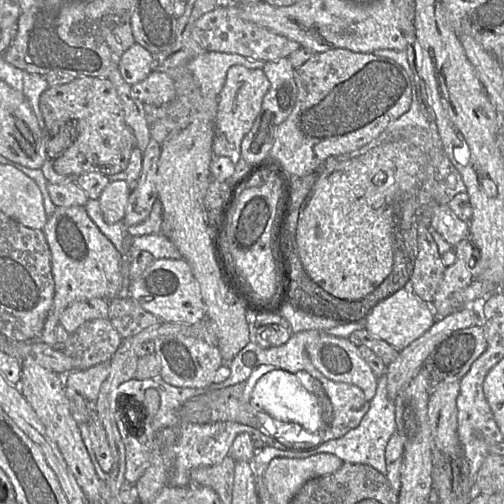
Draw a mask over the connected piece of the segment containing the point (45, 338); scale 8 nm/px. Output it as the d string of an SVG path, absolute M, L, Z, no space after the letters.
M85 206L56 207L43 231L51 255L55 292L40 341L61 348L56 340L56 327L63 312L76 301L91 298L111 301L118 297L123 289L123 258L88 216Z

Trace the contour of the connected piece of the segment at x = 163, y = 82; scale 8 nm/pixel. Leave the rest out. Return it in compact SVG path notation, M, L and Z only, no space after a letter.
M152 71L146 79L131 88L133 97L144 105L160 106L172 101L176 96L174 80L159 71Z

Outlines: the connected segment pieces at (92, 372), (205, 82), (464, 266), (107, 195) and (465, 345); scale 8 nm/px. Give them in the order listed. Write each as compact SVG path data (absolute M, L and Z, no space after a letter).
M102 363L86 370L75 370L64 376L66 390L74 390L86 400L95 403L100 387L109 374L109 363Z
M205 52L193 58L188 68L199 84L201 93L218 98L225 84L228 69L233 65L243 65L250 69L262 69L266 61L254 60L239 54Z
M466 237L465 239L461 240L458 244L453 246L453 250L455 251L455 254L456 254L456 260L451 266L446 267L446 269L444 271L443 278L442 278L442 280L441 280L439 286L438 286L438 289L436 291L434 300L431 303L431 306L432 306L433 310L434 310L435 315L436 315L436 319L443 319L444 318L443 316L439 318L438 310L441 308L441 306L444 304L444 302L449 299L450 295L455 293L455 292L463 290L473 280L472 279L472 266L473 266L474 247L473 247L469 237Z
M125 180L111 182L104 189L98 201L106 223L114 224L123 220L130 192Z
M481 323L456 330L434 348L424 368L434 383L461 380L486 348L486 332Z

